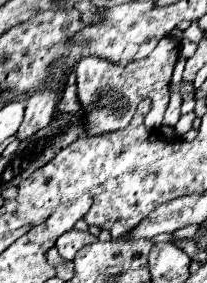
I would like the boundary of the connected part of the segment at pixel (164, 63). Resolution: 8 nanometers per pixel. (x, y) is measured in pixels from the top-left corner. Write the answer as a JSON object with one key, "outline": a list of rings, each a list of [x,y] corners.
{"outline":[[[163,37],[149,57],[133,61],[125,67],[109,65],[109,61],[101,61],[99,57],[81,59],[75,67],[77,99],[83,109],[87,135],[95,137],[95,135],[125,129],[131,123],[139,101],[143,99],[153,101],[153,109],[147,115],[149,129],[159,129],[163,121],[163,113],[169,103],[169,81],[171,81],[171,73],[177,57],[179,57],[179,43],[169,37]]]}

